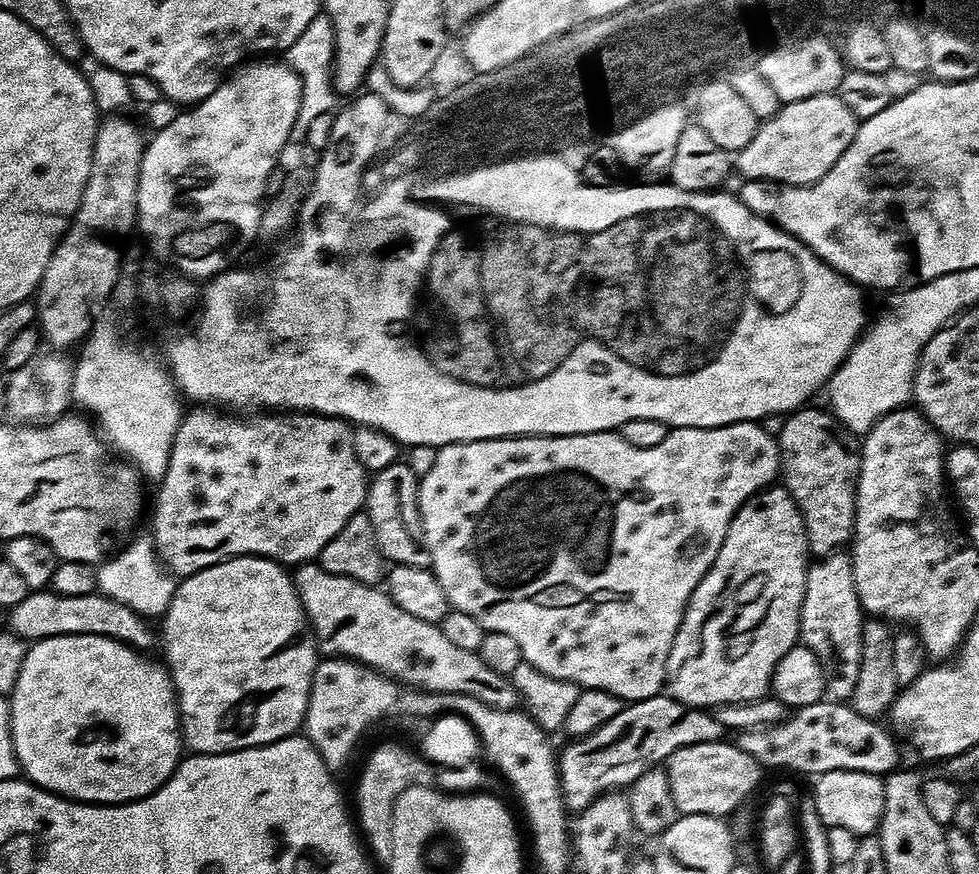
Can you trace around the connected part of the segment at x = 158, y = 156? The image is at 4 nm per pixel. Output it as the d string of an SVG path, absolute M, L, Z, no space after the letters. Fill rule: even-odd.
M256 58L251 62L241 63L227 79L216 87L214 94L210 94L199 104L181 111L180 116L174 118L174 122L170 122L170 126L166 126L166 130L155 133L147 141L144 157L140 163L140 181L136 195L138 232L141 232L148 239L146 248L149 253L152 251L162 263L169 264L172 270L175 270L179 275L189 277L193 281L207 282L220 272L227 272L239 261L236 259L251 246L252 239L255 241L259 237L259 220L262 201L265 199L266 178L270 178L270 174L278 167L279 160L276 159L279 158L280 151L289 147L290 126L294 126L294 122L298 118L298 106L302 98L302 86L298 74L294 74L294 70L289 68L287 63L280 61L279 64L276 60L279 59Z

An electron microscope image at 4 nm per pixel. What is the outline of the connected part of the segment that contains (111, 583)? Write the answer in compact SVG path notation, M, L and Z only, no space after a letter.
M147 535L140 536L130 541L117 556L111 556L96 568L96 587L100 595L130 606L130 610L145 618L163 617L176 593L177 581L157 558L151 539Z

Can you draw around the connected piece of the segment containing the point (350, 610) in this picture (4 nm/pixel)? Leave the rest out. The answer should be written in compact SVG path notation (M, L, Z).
M318 562L299 565L291 578L316 637L316 647L325 657L357 660L422 692L466 694L495 708L516 708L521 703L509 677L490 670L479 652L461 650L455 642L449 642L439 624L422 622L422 618L402 610L383 587L330 574Z

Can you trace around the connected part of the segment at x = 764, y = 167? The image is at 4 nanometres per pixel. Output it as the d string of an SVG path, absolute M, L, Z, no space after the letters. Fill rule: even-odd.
M836 92L814 94L810 98L781 103L780 108L769 120L759 121L754 138L746 142L742 151L735 153L735 171L745 180L777 180L779 184L812 184L818 178L822 178L822 174L826 174L826 170L830 170L830 166L834 166L834 162L838 162L842 154L846 154L846 146L854 142L857 127L858 121L854 110L850 110L850 106L846 106L846 102L842 102L842 98Z

